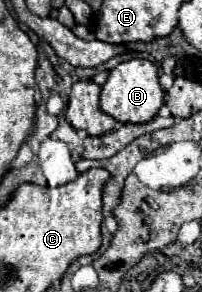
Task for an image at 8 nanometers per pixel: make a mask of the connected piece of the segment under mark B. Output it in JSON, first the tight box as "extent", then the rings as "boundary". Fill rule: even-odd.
{"extent":[101,59,163,123],"boundary":[[[129,59],[109,71],[107,83],[101,87],[101,111],[121,123],[149,123],[163,105],[163,89],[159,85],[157,65],[147,59]]]}

